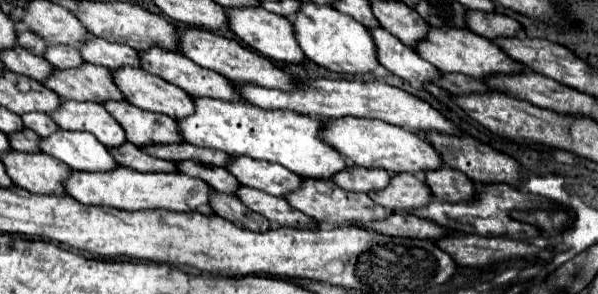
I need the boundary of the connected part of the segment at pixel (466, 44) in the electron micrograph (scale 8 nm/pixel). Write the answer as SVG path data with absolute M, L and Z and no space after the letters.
M431 27L429 37L425 37L425 41L419 41L415 51L419 53L421 59L429 61L441 73L463 73L475 79L483 79L485 75L493 75L493 73L519 73L525 69L521 67L521 63L515 63L509 57L505 57L505 53L493 41L485 37L477 37L469 29L433 29Z

